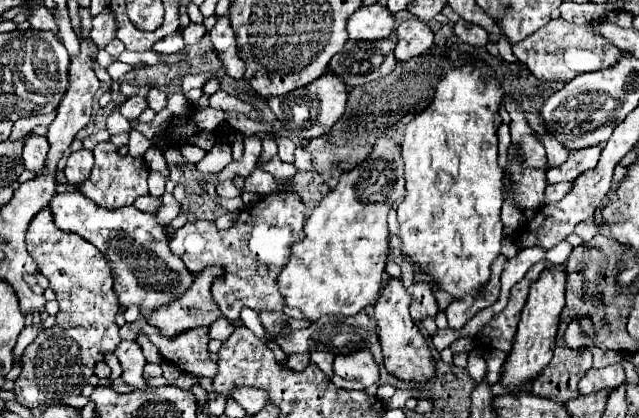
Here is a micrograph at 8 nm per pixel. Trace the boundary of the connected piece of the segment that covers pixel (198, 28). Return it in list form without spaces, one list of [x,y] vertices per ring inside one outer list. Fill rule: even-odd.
[[[189,24],[185,30],[183,30],[183,40],[185,40],[185,44],[187,46],[191,46],[191,44],[197,44],[203,36],[205,36],[205,26],[203,24]]]

